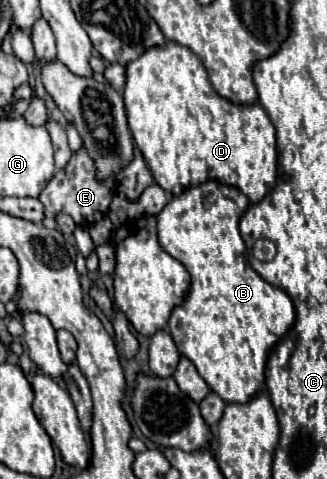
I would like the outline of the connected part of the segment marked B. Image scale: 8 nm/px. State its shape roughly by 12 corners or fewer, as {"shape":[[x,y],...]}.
{"shape":[[206,182],[158,214],[192,276],[168,330],[246,404],[296,316],[248,262],[250,200]]}

